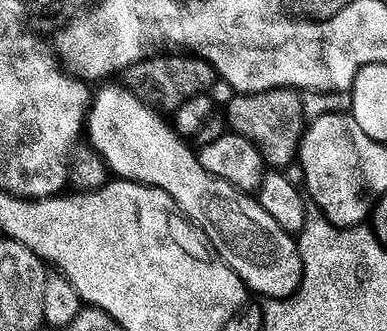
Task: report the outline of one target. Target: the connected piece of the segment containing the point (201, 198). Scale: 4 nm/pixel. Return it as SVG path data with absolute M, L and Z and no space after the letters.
M123 84L105 86L92 95L87 115L88 144L104 159L108 173L127 182L142 182L145 186L154 186L175 200L175 204L186 218L195 223L207 236L210 244L216 248L217 255L245 281L246 287L265 298L290 298L301 283L301 257L297 251L297 240L288 234L269 213L263 212L252 193L236 190L227 180L211 176L207 168L199 164L194 147L189 147L184 137L165 122L160 113L137 98Z

